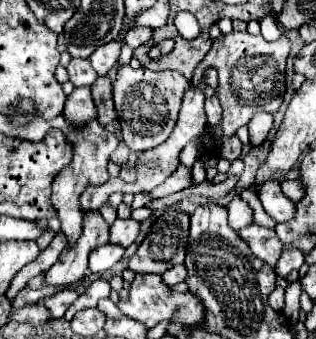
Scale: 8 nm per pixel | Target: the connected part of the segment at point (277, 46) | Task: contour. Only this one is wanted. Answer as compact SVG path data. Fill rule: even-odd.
M231 32L223 34L213 40L213 48L209 50L207 58L195 70L193 84L199 82L205 68L215 68L219 72L219 88L217 96L223 106L223 124L221 130L213 130L211 140L217 140L221 134L235 134L237 128L247 126L253 114L257 112L271 112L275 114L285 96L285 64L291 52L291 40L281 36L275 42L267 42L261 36L251 36L249 32ZM263 102L263 104L255 104Z

